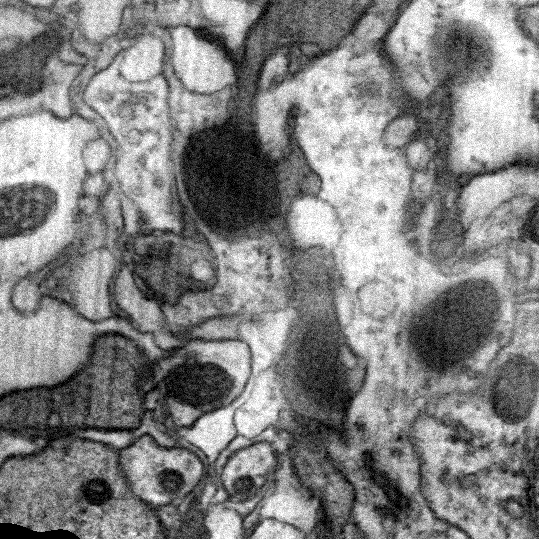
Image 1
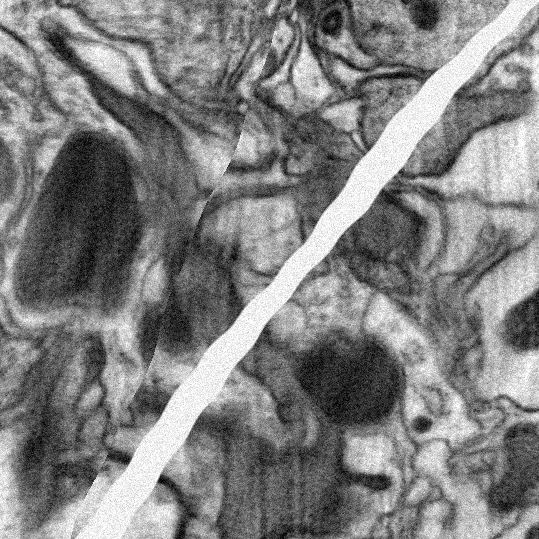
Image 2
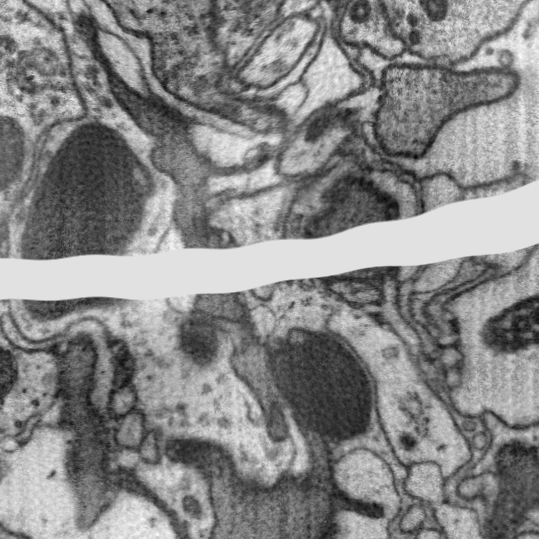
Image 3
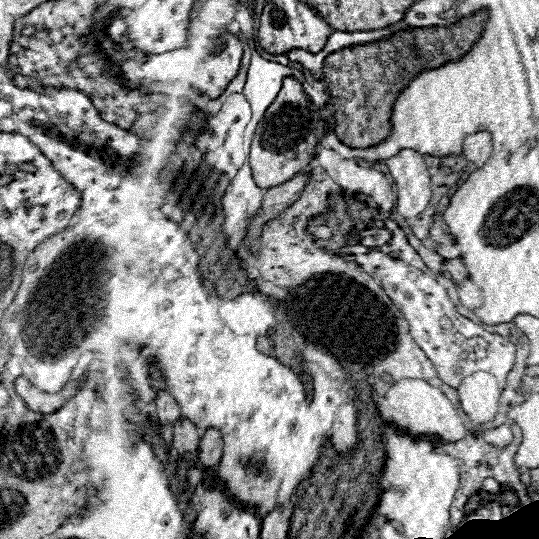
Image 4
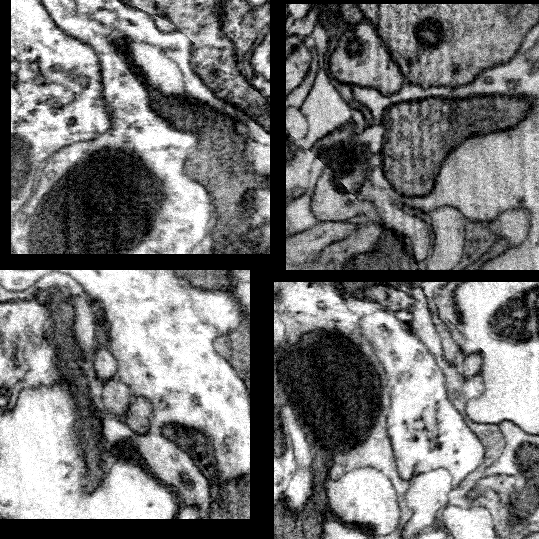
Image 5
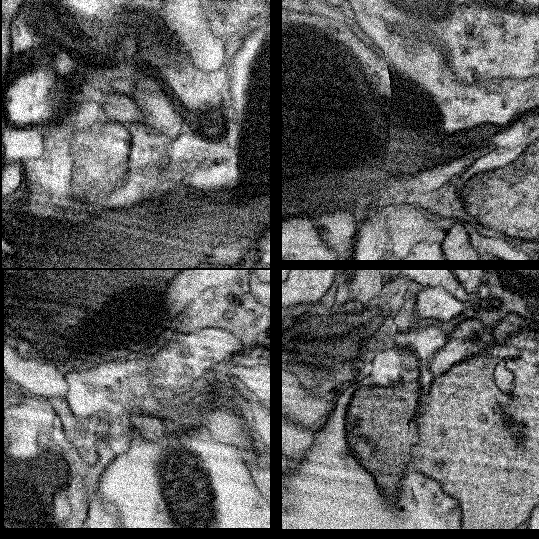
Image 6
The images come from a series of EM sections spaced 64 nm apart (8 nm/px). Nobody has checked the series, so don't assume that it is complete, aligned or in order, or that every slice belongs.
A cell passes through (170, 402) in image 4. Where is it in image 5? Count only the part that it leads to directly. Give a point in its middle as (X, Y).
(106, 366)

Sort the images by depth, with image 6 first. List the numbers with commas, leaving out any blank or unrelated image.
6, 2, 3, 5, 4, 1

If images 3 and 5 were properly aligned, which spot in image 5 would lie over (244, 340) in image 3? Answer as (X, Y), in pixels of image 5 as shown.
(227, 321)

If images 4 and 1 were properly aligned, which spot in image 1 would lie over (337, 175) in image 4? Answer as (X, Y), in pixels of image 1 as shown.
(162, 323)

